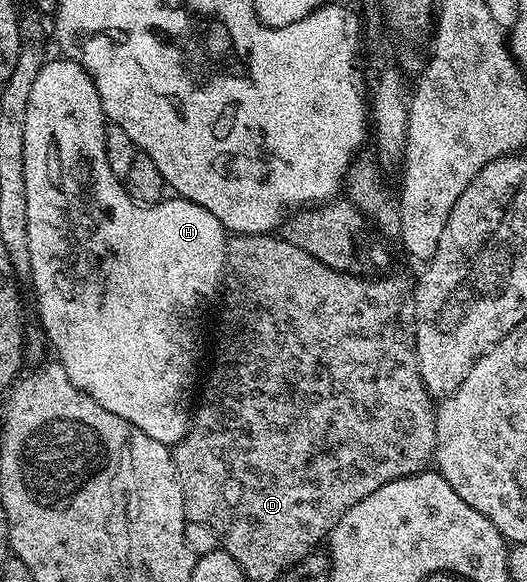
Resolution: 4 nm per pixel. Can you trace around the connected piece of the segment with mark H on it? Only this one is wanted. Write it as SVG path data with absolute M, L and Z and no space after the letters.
M74 59L62 61L47 60L46 65L36 75L32 92L28 94L28 115L24 115L24 191L28 191L28 251L30 252L29 280L34 280L34 293L38 296L38 317L40 328L46 335L53 356L68 371L68 379L80 391L84 391L104 411L128 419L132 427L140 427L144 435L152 435L167 447L173 447L184 439L190 430L192 401L190 392L194 389L194 376L198 373L198 320L202 317L201 305L210 296L219 292L226 272L226 242L228 231L212 215L204 211L195 201L187 201L177 195L157 201L154 205L139 205L126 194L125 184L112 175L106 154L106 112L102 110L96 83L88 75L83 65Z

